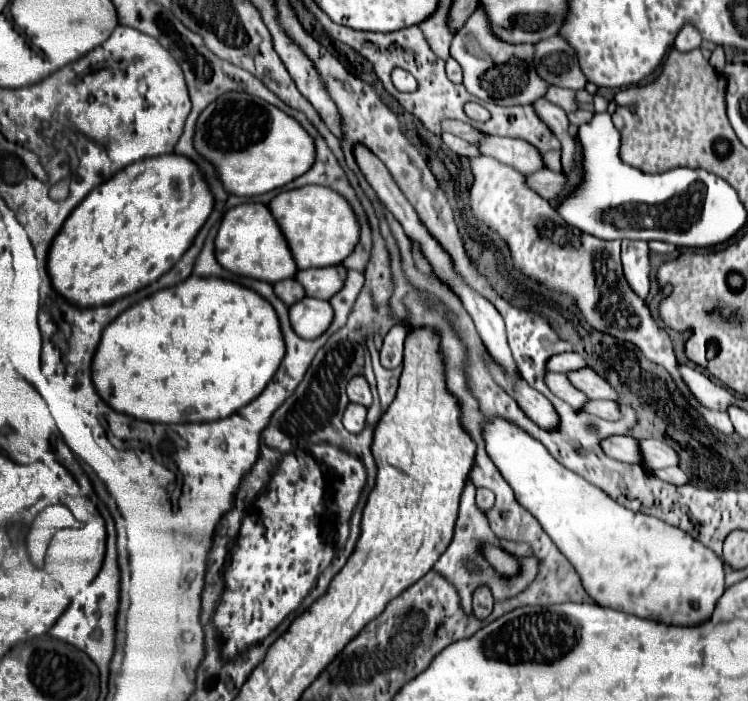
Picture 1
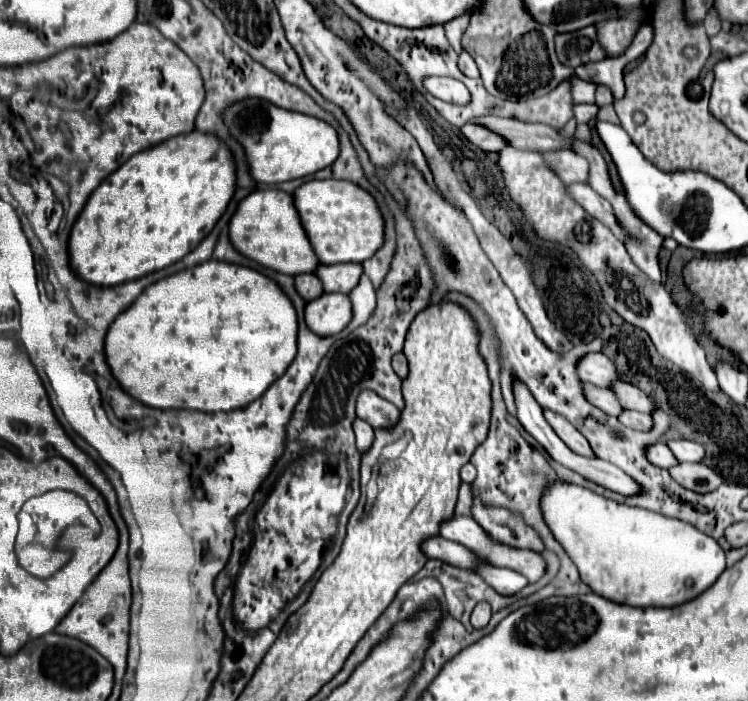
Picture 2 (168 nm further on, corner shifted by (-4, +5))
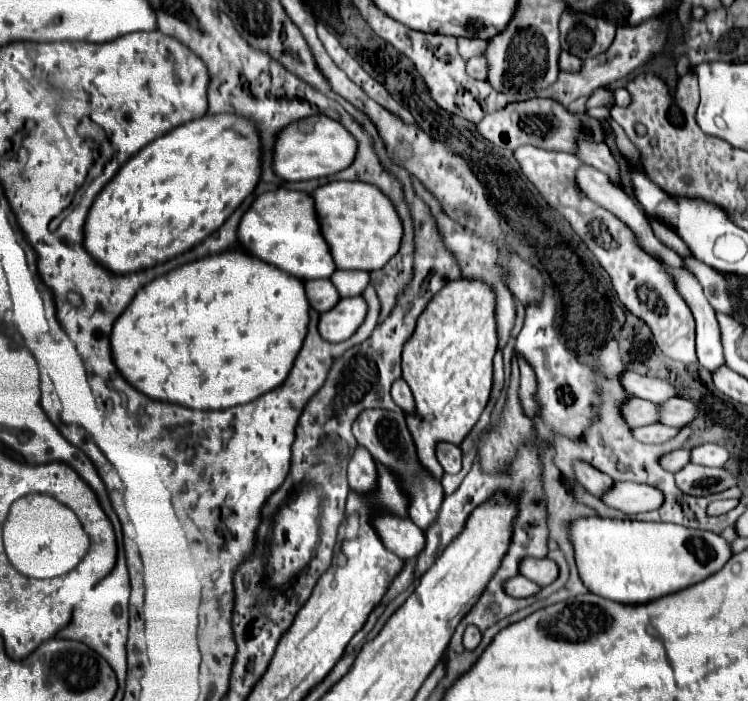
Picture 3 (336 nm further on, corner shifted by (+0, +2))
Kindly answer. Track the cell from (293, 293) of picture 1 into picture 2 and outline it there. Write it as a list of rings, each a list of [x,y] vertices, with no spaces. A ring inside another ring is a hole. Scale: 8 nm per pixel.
[[[298,274],[296,278],[296,290],[300,292],[300,296],[310,302],[310,300],[316,300],[322,296],[322,282],[318,282],[318,276],[316,274]]]

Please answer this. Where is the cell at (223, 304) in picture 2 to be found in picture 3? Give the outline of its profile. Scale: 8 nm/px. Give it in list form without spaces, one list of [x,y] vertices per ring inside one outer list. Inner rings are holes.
[[[222,251],[216,255],[208,255],[202,257],[198,261],[180,265],[172,271],[168,271],[166,275],[150,281],[148,285],[144,285],[136,297],[132,299],[132,303],[126,307],[126,311],[116,319],[112,333],[110,333],[110,347],[112,347],[112,361],[118,367],[120,375],[140,393],[144,393],[150,399],[156,401],[164,401],[164,403],[176,403],[188,409],[200,409],[200,411],[222,411],[222,409],[230,409],[236,405],[244,405],[250,403],[254,399],[258,399],[260,395],[272,391],[274,387],[282,385],[288,371],[292,369],[292,363],[302,347],[302,341],[306,337],[306,325],[308,325],[308,301],[302,289],[302,281],[280,273],[278,267],[268,265],[264,261],[260,261],[258,257],[246,253],[246,251]]]

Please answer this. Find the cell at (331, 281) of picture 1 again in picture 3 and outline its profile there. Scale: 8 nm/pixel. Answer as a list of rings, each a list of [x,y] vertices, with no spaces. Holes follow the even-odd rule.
[[[334,271],[330,281],[334,283],[340,297],[354,297],[364,291],[370,277],[366,271]]]

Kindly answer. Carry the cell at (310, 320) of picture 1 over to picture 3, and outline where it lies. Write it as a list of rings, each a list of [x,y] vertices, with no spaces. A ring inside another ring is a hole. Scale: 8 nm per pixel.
[[[344,297],[330,311],[322,313],[318,319],[318,333],[330,341],[340,343],[352,337],[358,325],[366,317],[366,303],[362,297]]]

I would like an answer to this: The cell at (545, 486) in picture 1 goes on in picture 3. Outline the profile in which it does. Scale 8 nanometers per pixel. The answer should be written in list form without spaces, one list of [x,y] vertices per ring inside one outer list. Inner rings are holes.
[[[582,517],[568,525],[568,539],[574,547],[574,559],[582,583],[590,593],[626,605],[650,603],[664,595],[678,593],[690,585],[714,575],[732,557],[730,545],[716,533],[688,529],[674,523],[642,523],[632,519],[608,519],[608,517]]]

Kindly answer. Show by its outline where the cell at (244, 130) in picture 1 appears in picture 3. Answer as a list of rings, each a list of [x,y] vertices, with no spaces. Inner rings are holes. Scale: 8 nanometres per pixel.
[[[312,115],[298,119],[276,135],[274,141],[274,157],[272,167],[274,173],[284,181],[308,181],[318,177],[328,177],[332,173],[338,173],[350,165],[356,153],[354,137],[334,119],[326,115]]]

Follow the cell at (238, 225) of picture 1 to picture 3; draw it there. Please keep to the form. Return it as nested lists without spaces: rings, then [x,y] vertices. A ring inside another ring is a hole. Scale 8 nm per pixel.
[[[268,191],[254,199],[238,225],[238,243],[254,257],[278,267],[296,279],[328,279],[334,273],[334,261],[318,229],[314,203],[302,191]]]

